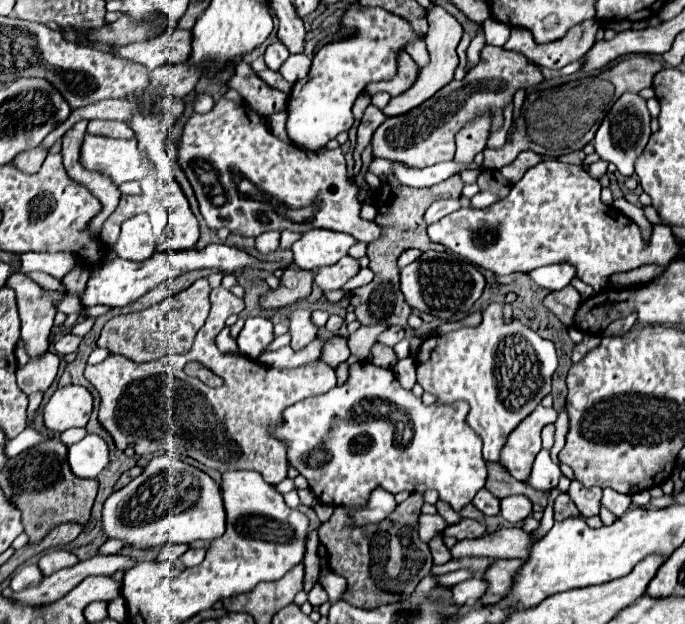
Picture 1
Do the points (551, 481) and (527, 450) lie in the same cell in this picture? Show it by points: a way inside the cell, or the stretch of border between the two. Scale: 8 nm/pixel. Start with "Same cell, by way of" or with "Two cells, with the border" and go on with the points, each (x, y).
Two cells, with the border (524, 482), (530, 476), (533, 467), (533, 462), (535, 461), (537, 454), (542, 449)

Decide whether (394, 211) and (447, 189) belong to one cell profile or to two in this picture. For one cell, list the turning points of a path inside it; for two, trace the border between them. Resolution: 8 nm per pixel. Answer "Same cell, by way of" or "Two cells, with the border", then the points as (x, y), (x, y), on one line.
Same cell, by way of (418, 195)

